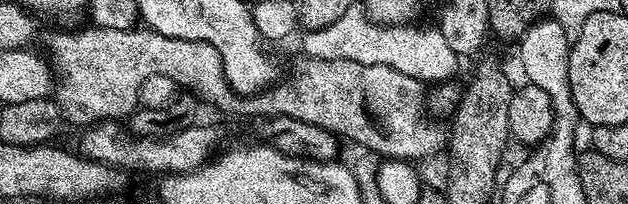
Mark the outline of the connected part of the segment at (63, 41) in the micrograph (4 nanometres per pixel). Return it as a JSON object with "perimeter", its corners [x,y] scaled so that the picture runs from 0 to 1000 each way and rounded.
{"perimeter":[[[232,127],[202,147],[137,132],[127,157],[94,157],[81,196],[78,309],[91,397],[84,431],[84,485],[100,544],[102,593],[108,613],[143,618],[161,608],[166,588],[189,598],[207,574],[209,554],[223,525],[221,446],[231,392],[244,382],[247,363],[263,363],[263,382],[275,382],[275,402],[287,436],[299,431],[301,446],[312,451],[320,485],[344,510],[355,549],[376,549],[381,569],[419,569],[417,578],[459,569],[468,588],[492,598],[535,672],[554,667],[556,681],[567,686],[575,716],[573,730],[596,750],[604,775],[669,794],[667,784],[680,784],[685,765],[696,760],[704,725],[707,740],[715,706],[713,632],[707,613],[704,627],[693,593],[697,583],[683,544],[682,417],[651,363],[639,363],[639,343],[626,343],[626,324],[482,284],[457,397],[452,387],[406,471],[381,471],[365,422],[352,265],[326,206],[263,186],[263,167],[242,157]]]}

